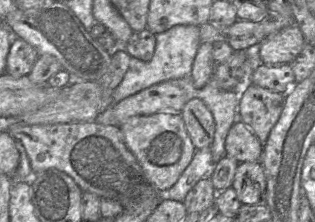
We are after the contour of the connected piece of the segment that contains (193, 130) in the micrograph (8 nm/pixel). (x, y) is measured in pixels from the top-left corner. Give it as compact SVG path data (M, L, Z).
M192 97L181 111L186 130L196 150L210 147L216 124L211 111L198 97Z

